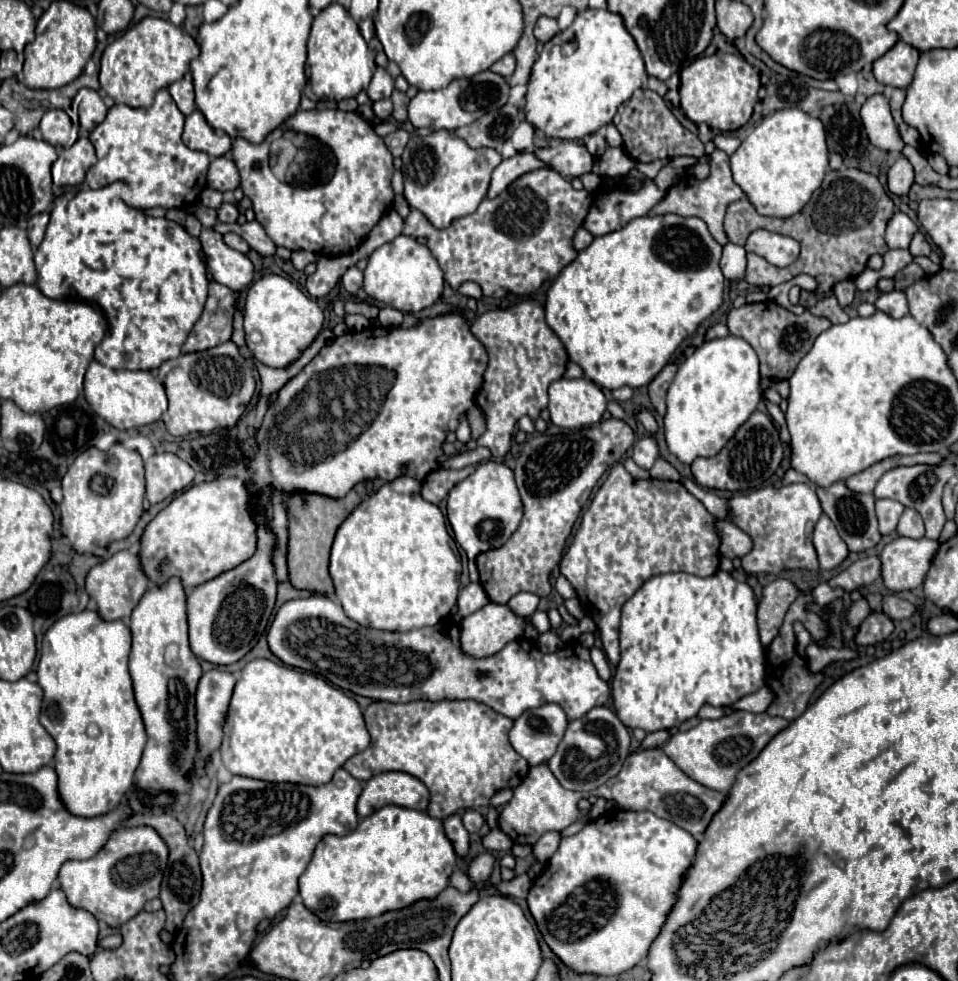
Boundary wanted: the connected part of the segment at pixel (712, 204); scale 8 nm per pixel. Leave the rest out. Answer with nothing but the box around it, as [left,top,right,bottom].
[649,150,743,246]

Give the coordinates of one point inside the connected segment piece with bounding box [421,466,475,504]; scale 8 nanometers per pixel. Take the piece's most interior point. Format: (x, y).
(435, 487)

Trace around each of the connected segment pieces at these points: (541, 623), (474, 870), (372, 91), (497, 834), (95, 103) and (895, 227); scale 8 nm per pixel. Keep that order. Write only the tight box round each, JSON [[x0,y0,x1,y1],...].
[[532,610,551,634],[467,854,495,882],[367,68,393,102],[481,828,513,852],[79,88,107,132],[885,210,917,248]]

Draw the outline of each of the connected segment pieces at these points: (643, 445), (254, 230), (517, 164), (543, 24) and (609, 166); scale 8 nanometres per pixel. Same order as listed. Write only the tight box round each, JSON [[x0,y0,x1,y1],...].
[[631,436,659,470],[213,222,276,256],[487,152,547,198],[535,16,561,42],[592,148,635,176]]

